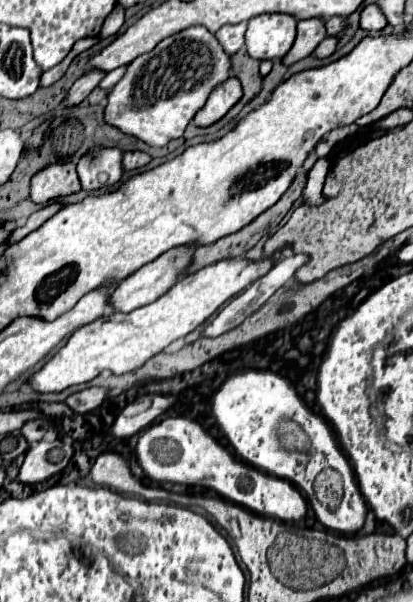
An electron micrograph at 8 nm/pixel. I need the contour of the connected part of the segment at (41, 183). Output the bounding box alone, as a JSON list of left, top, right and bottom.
[30,163,80,203]

